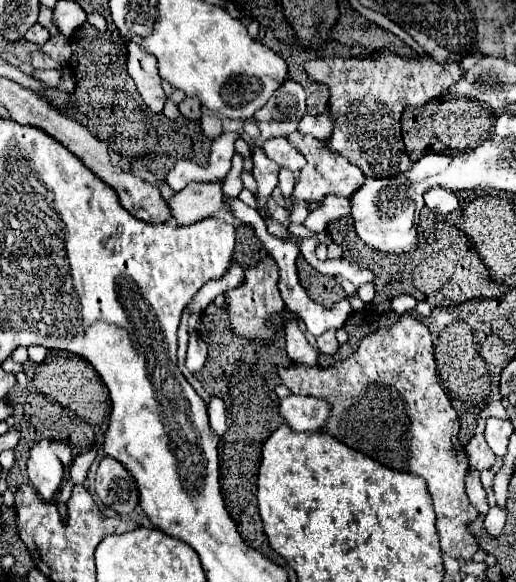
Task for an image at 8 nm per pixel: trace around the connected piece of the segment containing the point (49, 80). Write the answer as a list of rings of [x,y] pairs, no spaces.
[[[33,71],[33,77],[47,87],[55,87],[61,79],[61,71]]]

